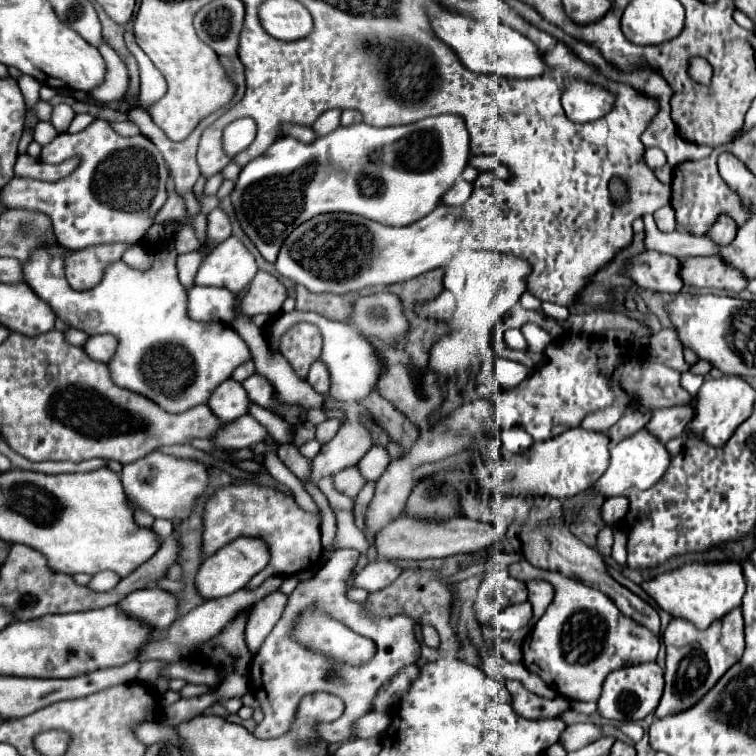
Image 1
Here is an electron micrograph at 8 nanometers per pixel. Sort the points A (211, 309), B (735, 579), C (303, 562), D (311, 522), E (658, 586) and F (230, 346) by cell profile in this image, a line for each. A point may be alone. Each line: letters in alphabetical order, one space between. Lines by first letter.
A
B E
C D
F

